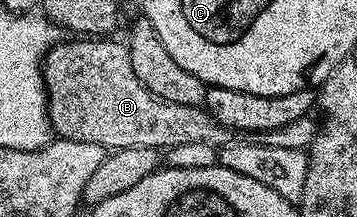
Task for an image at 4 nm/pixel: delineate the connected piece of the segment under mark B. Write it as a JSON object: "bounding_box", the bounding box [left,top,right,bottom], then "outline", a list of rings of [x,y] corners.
{"bounding_box":[41,36,231,152],"outline":[[[89,36],[73,41],[77,42],[62,40],[51,47],[41,68],[49,119],[57,138],[99,144],[109,152],[123,148],[155,148],[167,152],[179,144],[211,144],[220,148],[231,141],[231,131],[226,126],[220,126],[201,106],[171,104],[143,88],[143,84],[139,84],[139,76],[135,76],[135,68],[131,68],[129,48],[124,41],[94,40]]]}

